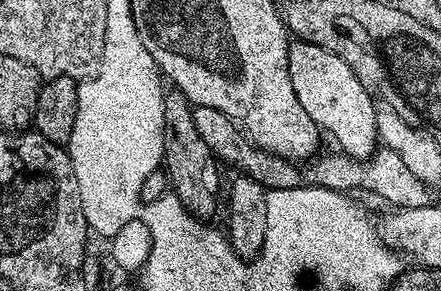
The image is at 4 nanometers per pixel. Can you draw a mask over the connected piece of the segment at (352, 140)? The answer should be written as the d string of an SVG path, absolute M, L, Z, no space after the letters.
M295 39L290 42L288 70L296 98L318 128L334 137L340 152L351 158L365 160L379 145L378 108L375 99L366 91L358 76L333 52Z

